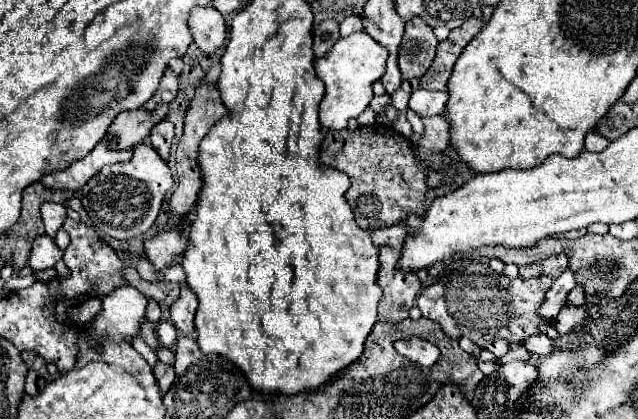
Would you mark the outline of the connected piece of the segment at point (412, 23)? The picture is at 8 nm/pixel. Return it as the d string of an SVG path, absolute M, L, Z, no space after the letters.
M412 17L406 23L406 33L398 49L398 67L402 79L422 77L434 61L438 39L432 27L422 17Z

